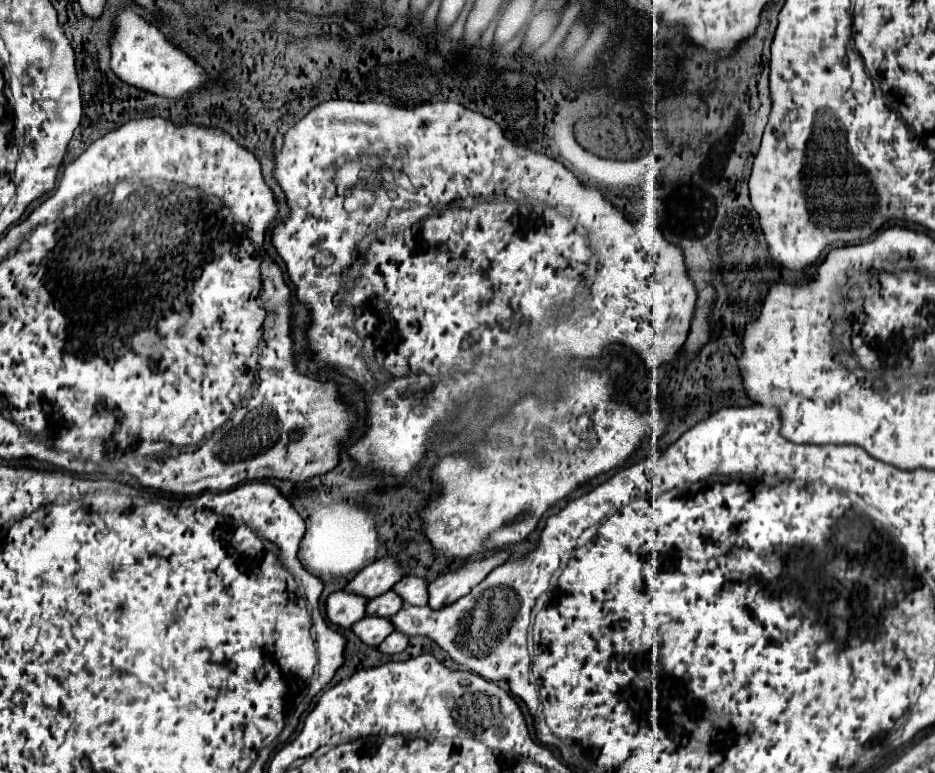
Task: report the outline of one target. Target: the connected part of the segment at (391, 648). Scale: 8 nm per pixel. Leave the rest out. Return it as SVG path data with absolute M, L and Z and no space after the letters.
M392 632L380 646L378 650L382 654L398 654L398 652L404 652L408 646L408 636L400 634L400 632Z

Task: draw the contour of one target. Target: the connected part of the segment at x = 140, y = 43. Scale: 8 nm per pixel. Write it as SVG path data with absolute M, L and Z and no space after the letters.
M122 12L116 18L116 34L112 40L112 70L128 84L166 98L184 96L206 84L206 74L180 48L172 46L157 25L132 12Z

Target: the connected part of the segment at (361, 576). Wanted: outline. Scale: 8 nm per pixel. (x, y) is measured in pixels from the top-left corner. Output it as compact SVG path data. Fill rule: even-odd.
M382 558L372 566L366 566L364 570L360 570L346 584L344 590L352 594L360 594L370 600L374 596L388 592L400 578L402 578L402 568L398 566L398 562L394 558Z

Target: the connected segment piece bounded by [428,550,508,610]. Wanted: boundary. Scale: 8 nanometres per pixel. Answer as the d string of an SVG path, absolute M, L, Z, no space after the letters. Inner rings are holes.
M508 550L494 552L486 560L468 562L458 570L450 570L448 574L438 576L434 582L428 584L428 606L432 610L440 610L442 606L454 604L458 598L468 594L476 584L480 584L488 572L492 572L498 564L508 558Z

